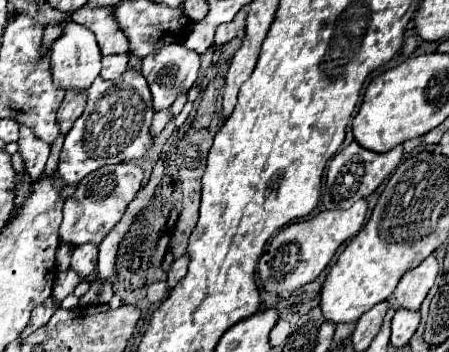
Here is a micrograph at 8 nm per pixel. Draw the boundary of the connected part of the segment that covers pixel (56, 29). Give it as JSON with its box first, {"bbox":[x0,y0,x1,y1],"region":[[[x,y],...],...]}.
{"bbox":[43,23,63,45],"region":[[[51,23],[51,25],[47,25],[45,27],[45,43],[43,45],[53,45],[53,41],[61,35],[61,31],[63,31],[63,23]]]}

